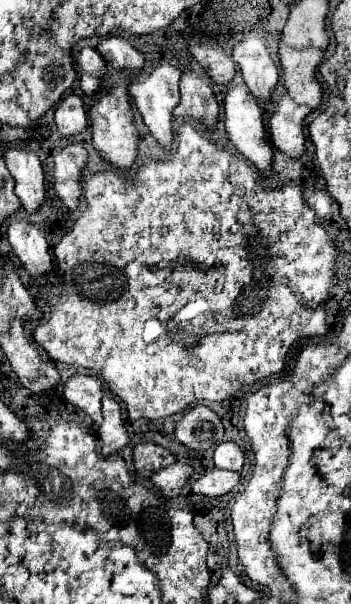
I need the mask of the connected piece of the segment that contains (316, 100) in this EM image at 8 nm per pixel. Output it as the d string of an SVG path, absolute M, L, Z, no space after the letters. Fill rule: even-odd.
M280 45L280 65L284 71L284 87L298 105L318 109L322 105L322 85L316 79L316 67L324 53L320 49L292 49Z

